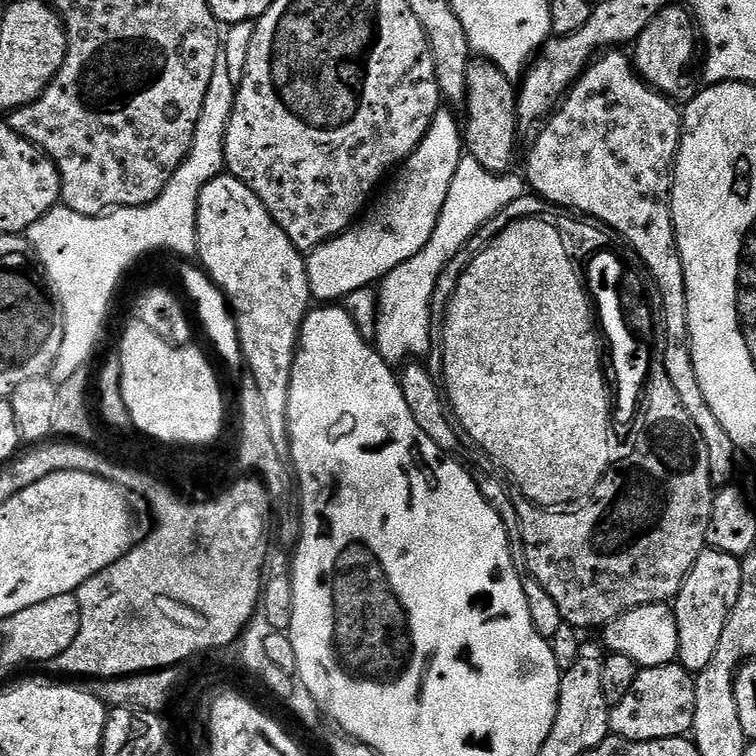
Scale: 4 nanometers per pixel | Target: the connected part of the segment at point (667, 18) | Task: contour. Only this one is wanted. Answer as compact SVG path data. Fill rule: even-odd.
M673 2L668 8L664 8L653 18L650 26L642 30L642 34L634 41L636 56L634 63L640 77L650 87L661 92L669 98L681 96L681 101L692 100L698 91L697 85L692 85L692 55L696 52L696 40L698 44L698 25L689 9Z

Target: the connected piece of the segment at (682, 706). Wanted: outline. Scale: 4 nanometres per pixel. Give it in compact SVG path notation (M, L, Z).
M678 662L641 668L638 678L634 678L631 689L622 697L622 702L611 705L608 714L608 727L611 735L621 736L630 742L650 742L675 736L687 737L694 726L694 686L696 676L686 671Z

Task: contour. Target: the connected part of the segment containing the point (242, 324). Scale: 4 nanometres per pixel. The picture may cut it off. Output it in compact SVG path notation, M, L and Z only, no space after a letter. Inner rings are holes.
M221 174L206 182L202 190L198 202L194 248L195 251L200 251L199 267L223 292L236 320L243 363L246 365L247 375L252 376L254 382L258 382L258 394L262 394L262 406L266 410L266 422L270 425L274 446L278 446L282 454L287 453L290 378L300 342L300 327L304 325L304 319L308 317L310 305L313 303L305 253L299 252L294 242L286 238L282 226L274 222L266 206L262 206L258 194L254 194L254 190L250 190L250 186L246 186L238 178L227 174Z

